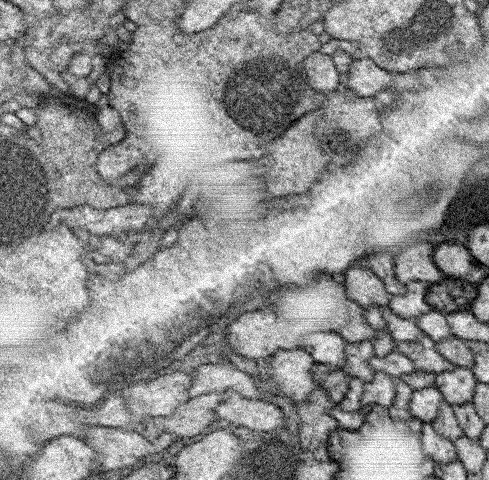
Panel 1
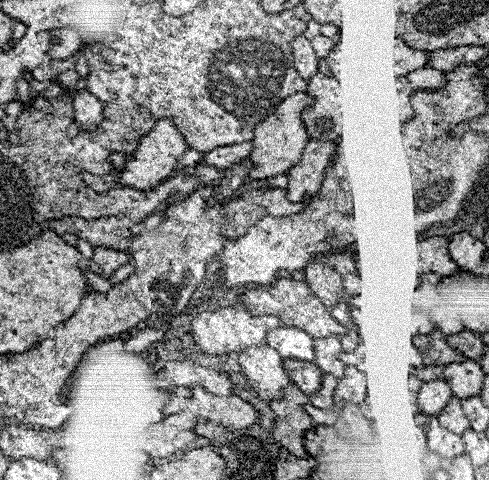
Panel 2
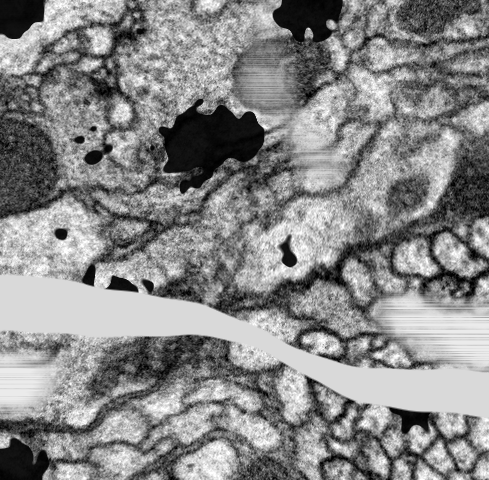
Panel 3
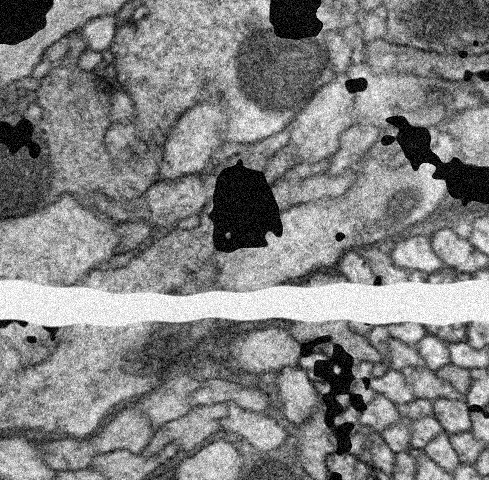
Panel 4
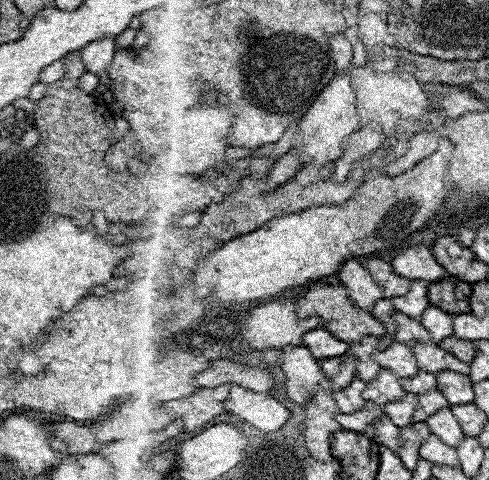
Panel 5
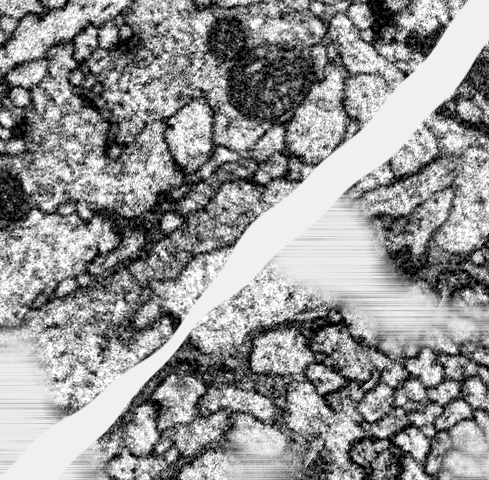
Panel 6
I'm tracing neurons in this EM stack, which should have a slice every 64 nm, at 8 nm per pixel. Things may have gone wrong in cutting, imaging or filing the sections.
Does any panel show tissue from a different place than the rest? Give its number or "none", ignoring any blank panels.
none

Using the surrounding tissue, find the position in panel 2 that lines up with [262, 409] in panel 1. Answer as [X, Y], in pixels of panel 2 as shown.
[229, 405]

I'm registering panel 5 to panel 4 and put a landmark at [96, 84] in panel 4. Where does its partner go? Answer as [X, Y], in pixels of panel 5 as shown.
[94, 107]

